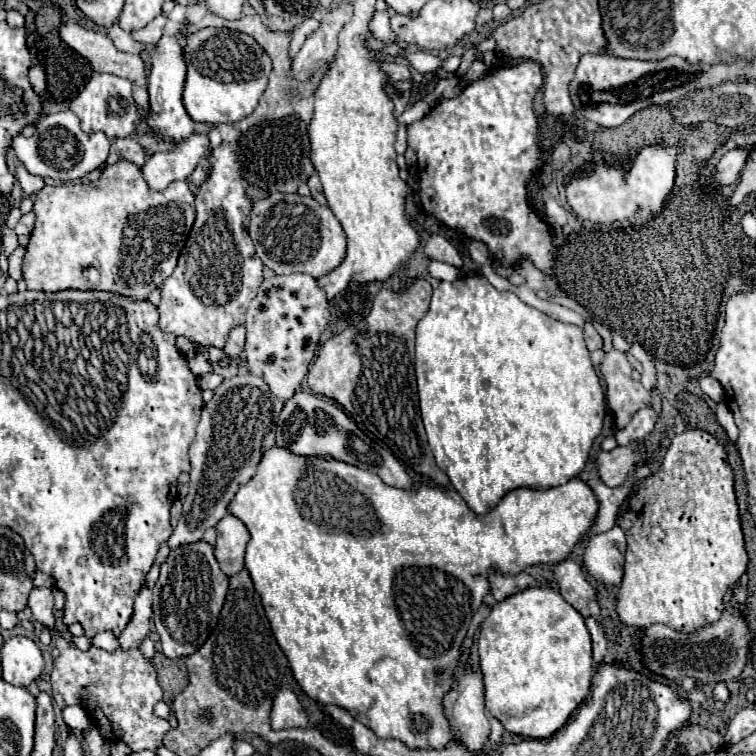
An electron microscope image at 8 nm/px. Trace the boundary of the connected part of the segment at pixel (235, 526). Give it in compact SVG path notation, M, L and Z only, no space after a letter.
M226 514L218 524L218 542L214 546L216 560L220 562L220 568L232 576L238 574L244 568L244 552L246 544L250 540L248 528L232 514Z

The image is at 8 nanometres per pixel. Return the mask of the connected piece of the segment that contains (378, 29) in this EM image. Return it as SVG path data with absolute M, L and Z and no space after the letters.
M376 12L374 18L370 20L370 30L372 30L374 38L378 38L378 40L390 40L392 38L390 12Z

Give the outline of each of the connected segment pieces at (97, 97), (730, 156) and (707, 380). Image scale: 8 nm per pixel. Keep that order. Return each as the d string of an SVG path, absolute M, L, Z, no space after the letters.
M94 74L84 90L72 100L70 110L80 118L84 132L104 132L110 140L112 138L126 138L134 134L136 124L140 120L136 102L130 92L130 82L112 74Z
M730 150L716 166L712 178L716 184L720 186L728 186L732 182L736 182L736 178L740 176L740 170L744 166L748 158L748 150Z
M702 374L702 376L698 378L698 384L700 384L702 392L704 392L706 396L710 396L714 402L720 402L720 400L722 400L724 388L720 386L720 382L716 382L714 378L710 378L708 374Z

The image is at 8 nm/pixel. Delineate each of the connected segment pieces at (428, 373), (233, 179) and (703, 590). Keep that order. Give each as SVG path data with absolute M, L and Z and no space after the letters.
M460 276L454 282L438 282L432 294L430 308L426 316L418 322L416 328L416 380L418 380L418 398L420 398L420 414L428 434L428 446L432 446L432 454L436 464L448 474L456 492L466 500L466 504L476 514L488 514L496 508L500 498L514 488L552 488L568 482L578 476L586 464L586 458L592 450L596 436L602 430L602 420L606 412L604 390L600 386L600 378L594 372L590 362L590 354L584 346L582 328L574 324L564 324L548 318L540 310L524 304L514 292L498 292L484 276Z
M222 144L210 156L214 166L212 174L196 192L196 222L190 230L190 236L180 252L178 266L172 276L162 286L162 300L160 300L160 328L164 332L172 332L176 336L186 336L188 340L200 346L218 346L222 348L228 340L228 334L234 326L244 322L244 314L248 310L250 300L256 296L258 286L262 284L262 260L258 258L252 240L248 236L248 210L252 202L246 198L242 172L236 158L238 144Z
M692 428L676 434L672 438L670 446L668 446L668 452L666 452L658 472L654 472L654 474L650 474L646 478L638 478L632 484L628 506L622 512L616 514L616 522L624 530L626 540L628 540L624 578L622 578L622 584L618 586L618 594L616 594L616 612L618 612L618 616L620 616L620 620L624 624L634 626L634 628L644 628L644 626L650 626L654 622L660 622L660 624L666 624L666 626L670 626L674 630L680 630L680 632L692 632L692 630L696 630L700 626L706 626L706 624L710 624L710 622L720 618L720 614L722 614L722 596L744 574L744 570L748 566L748 556L746 556L742 528L740 528L738 504L736 504L736 496L734 496L734 474L732 474L732 468L728 466L728 458L726 458L724 446L718 444L718 440L714 436L710 436L704 430L692 430Z

